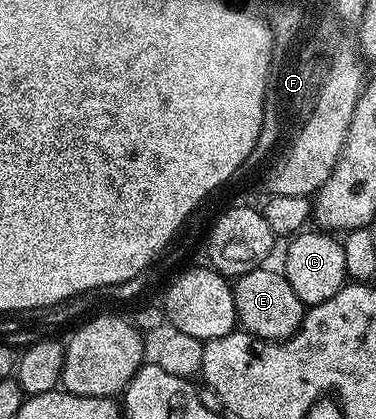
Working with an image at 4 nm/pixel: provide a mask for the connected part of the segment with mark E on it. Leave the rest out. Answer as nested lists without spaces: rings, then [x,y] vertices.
[[[260,267],[234,278],[231,290],[235,315],[242,332],[252,333],[254,337],[260,337],[266,341],[284,341],[299,330],[305,307],[301,299],[297,299],[293,287],[289,287],[282,272],[278,268],[271,268]]]

